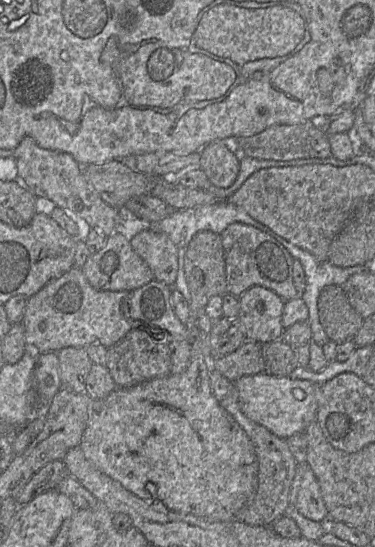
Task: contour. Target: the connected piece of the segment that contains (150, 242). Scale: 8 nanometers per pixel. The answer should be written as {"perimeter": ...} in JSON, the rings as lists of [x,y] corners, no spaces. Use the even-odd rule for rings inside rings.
{"perimeter":[[[148,228],[137,233],[130,244],[146,262],[155,280],[173,288],[177,278],[177,248],[169,237]]]}

